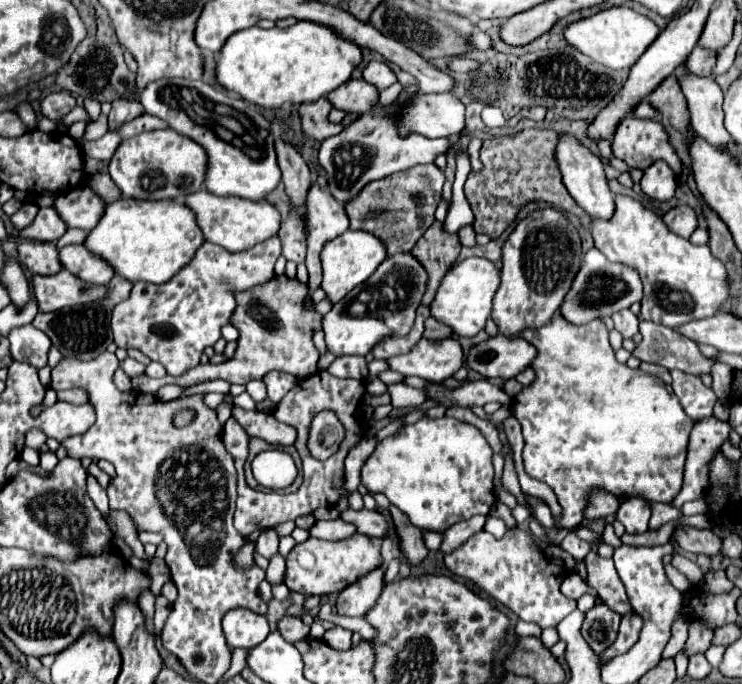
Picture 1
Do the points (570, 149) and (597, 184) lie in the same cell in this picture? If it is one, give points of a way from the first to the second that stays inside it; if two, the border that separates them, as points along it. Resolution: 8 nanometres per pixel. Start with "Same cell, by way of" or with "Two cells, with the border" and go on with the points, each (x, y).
Same cell, by way of (593, 161)

